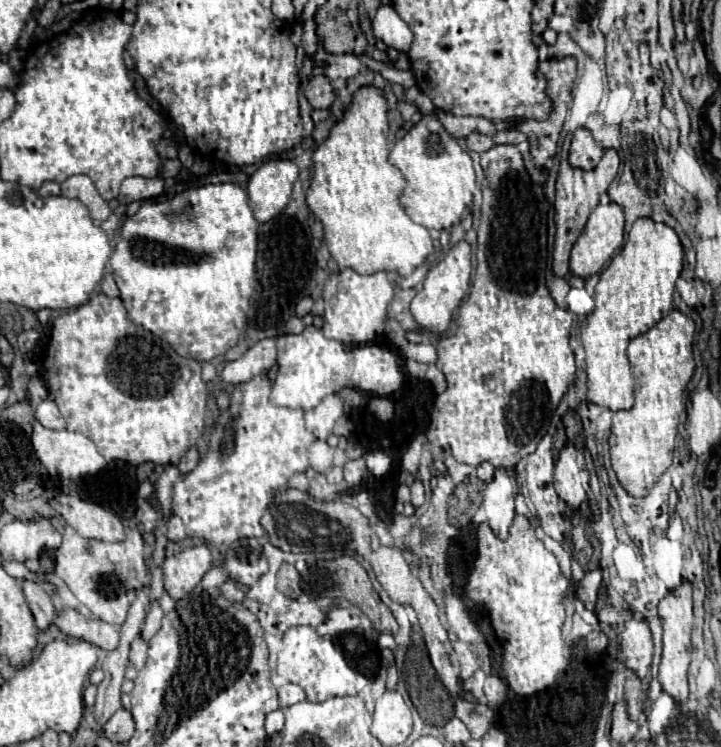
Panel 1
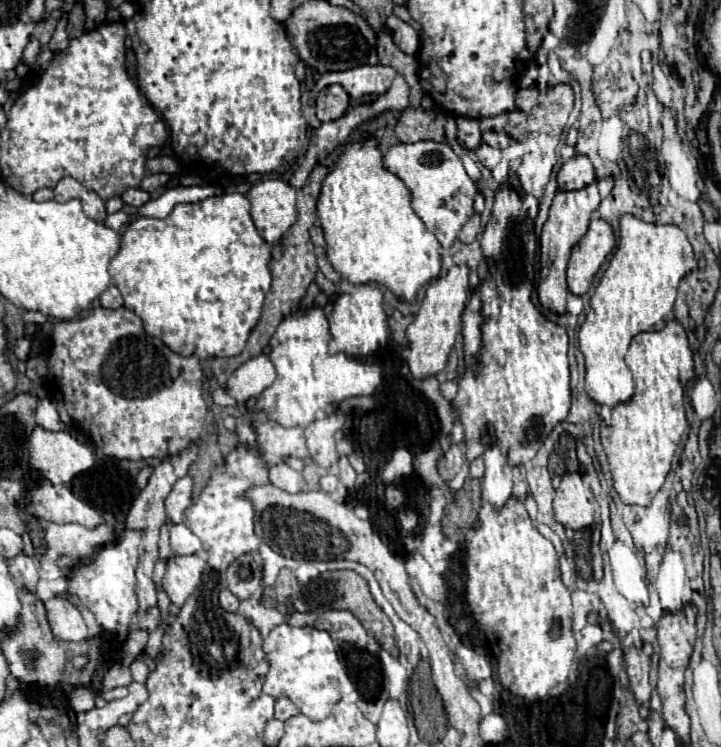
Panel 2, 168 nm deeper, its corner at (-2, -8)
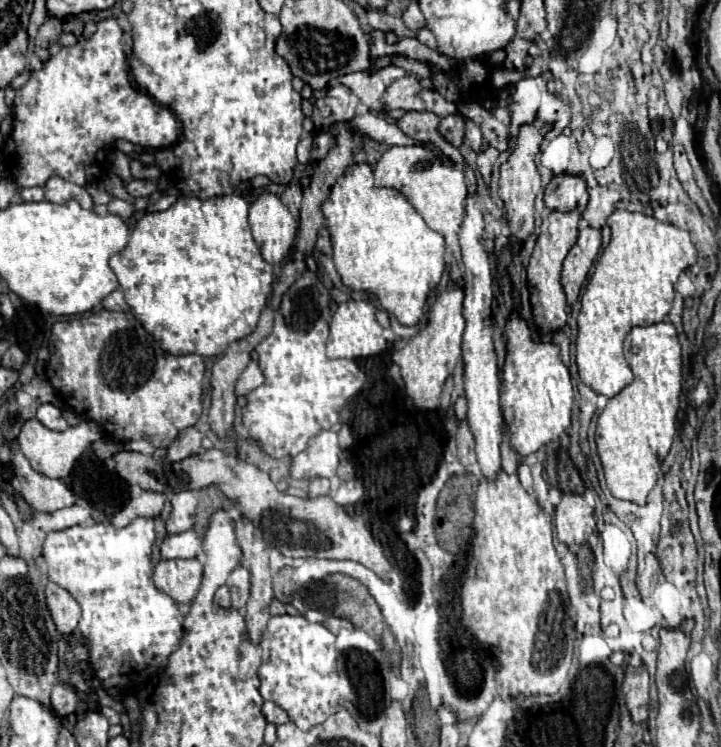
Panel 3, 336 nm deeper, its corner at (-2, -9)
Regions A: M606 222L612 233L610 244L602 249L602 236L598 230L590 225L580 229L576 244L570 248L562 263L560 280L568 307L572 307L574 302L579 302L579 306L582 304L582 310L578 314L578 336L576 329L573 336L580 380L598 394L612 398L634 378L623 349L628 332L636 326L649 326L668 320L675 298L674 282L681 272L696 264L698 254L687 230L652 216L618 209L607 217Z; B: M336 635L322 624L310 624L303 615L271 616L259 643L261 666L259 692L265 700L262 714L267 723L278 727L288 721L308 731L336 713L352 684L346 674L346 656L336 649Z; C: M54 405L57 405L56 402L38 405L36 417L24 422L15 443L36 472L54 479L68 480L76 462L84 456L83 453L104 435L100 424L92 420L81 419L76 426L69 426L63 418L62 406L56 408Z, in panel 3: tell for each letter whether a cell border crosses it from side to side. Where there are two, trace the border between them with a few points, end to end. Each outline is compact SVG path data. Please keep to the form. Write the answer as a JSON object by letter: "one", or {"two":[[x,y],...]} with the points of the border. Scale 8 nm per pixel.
{"A":{"two":[[602,249],[595,259],[581,289],[579,302]]},"B":{"two":[[265,701],[275,702],[285,712],[289,720]]},"C":{"two":[[35,418],[50,429],[62,430],[69,426]]}}

